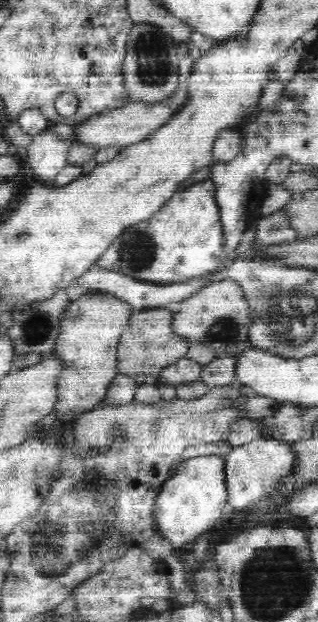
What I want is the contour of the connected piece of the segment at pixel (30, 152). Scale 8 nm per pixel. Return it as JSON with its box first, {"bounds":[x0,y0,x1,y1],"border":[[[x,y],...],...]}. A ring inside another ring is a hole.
{"bounds":[24,126,69,184],"border":[[[49,126],[31,137],[24,161],[42,182],[50,184],[51,179],[67,164],[69,147],[69,141]]]}

